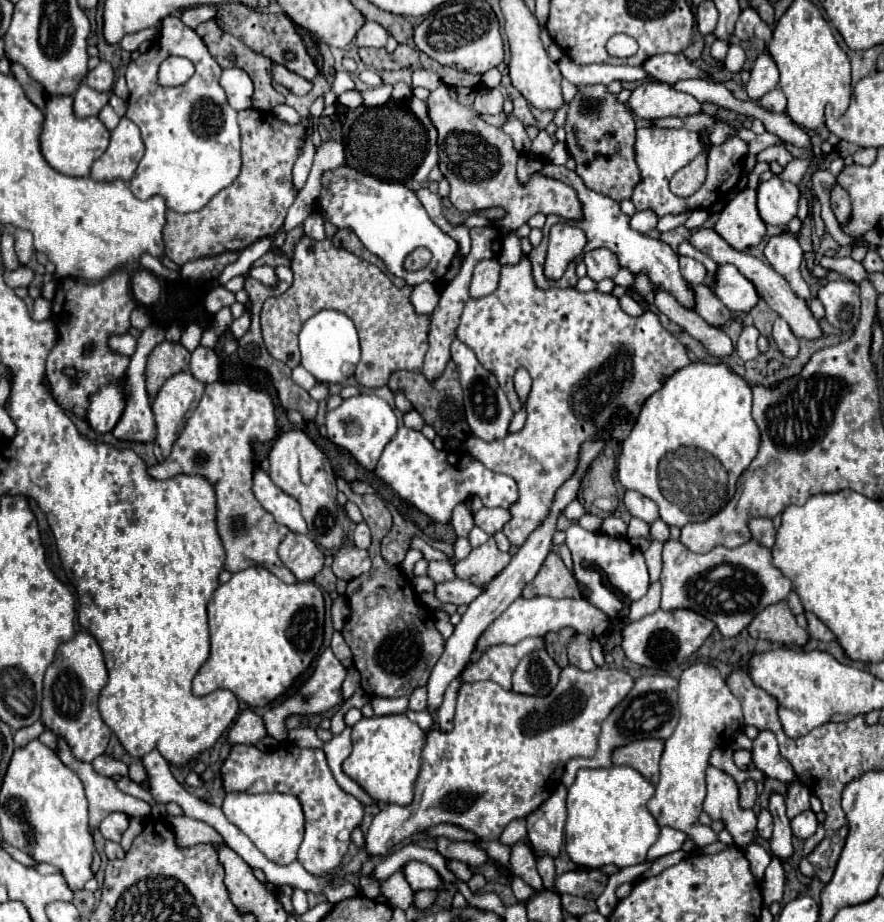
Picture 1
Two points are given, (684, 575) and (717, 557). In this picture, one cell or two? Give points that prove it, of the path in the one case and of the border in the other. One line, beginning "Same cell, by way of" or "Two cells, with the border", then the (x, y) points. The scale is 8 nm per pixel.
Same cell, by way of (699, 568)

